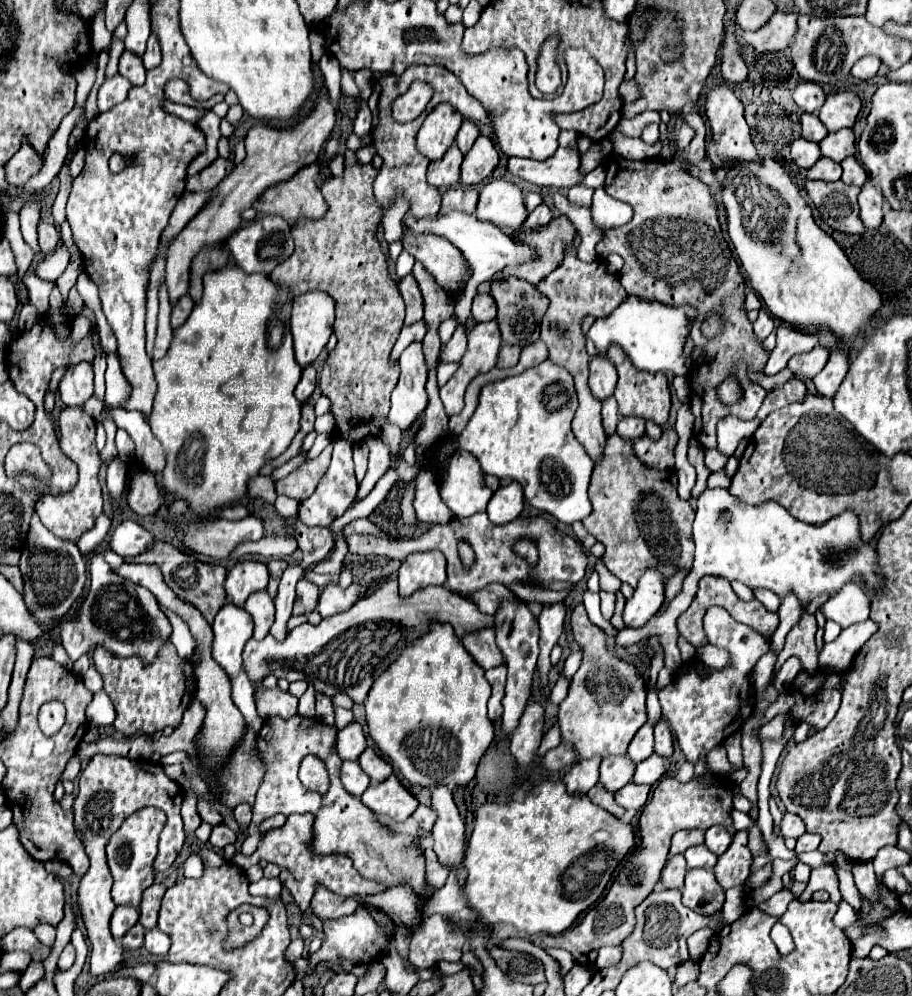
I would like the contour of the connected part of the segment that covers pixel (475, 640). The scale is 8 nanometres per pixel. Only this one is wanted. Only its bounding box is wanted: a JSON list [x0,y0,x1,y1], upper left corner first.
[462,628,502,668]

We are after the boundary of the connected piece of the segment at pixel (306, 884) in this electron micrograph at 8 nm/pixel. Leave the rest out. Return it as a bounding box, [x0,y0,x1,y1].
[232,814,386,914]

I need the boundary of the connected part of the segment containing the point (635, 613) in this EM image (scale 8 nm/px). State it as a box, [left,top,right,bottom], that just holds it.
[624,570,664,628]

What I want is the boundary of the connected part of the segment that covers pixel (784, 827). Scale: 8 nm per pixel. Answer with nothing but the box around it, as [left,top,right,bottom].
[780,812,806,838]

